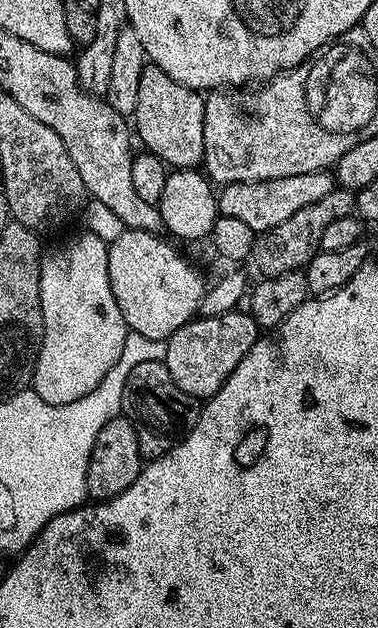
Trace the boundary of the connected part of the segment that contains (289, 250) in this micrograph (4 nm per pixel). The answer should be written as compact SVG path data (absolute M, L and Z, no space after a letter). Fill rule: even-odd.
M333 188L329 194L322 196L322 200L317 200L307 208L302 208L302 212L294 212L294 216L290 216L290 220L282 220L282 224L257 233L250 259L251 265L256 265L257 275L273 278L282 276L286 272L303 271L307 267L308 261L321 251L320 241L323 230L333 220L349 217L355 208L356 196L353 191Z

